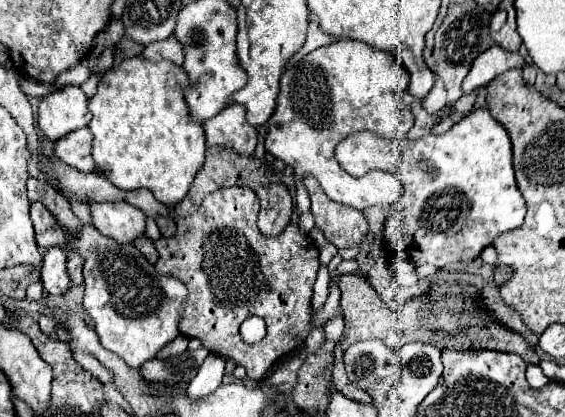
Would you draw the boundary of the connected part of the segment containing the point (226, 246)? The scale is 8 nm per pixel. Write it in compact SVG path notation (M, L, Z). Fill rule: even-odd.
M239 186L223 188L209 194L195 214L177 220L177 234L173 238L159 238L155 242L159 252L159 260L155 264L157 272L179 278L189 290L183 318L179 322L181 334L201 340L209 352L247 368L247 378L253 382L259 382L267 370L271 370L271 366L275 366L299 344L303 344L311 334L313 318L317 312L311 296L319 270L319 250L309 236L301 234L299 226L287 224L279 236L265 236L257 228L257 214L259 200L255 192ZM249 316L259 316L267 324L267 336L257 344L245 344L239 334L239 326Z

